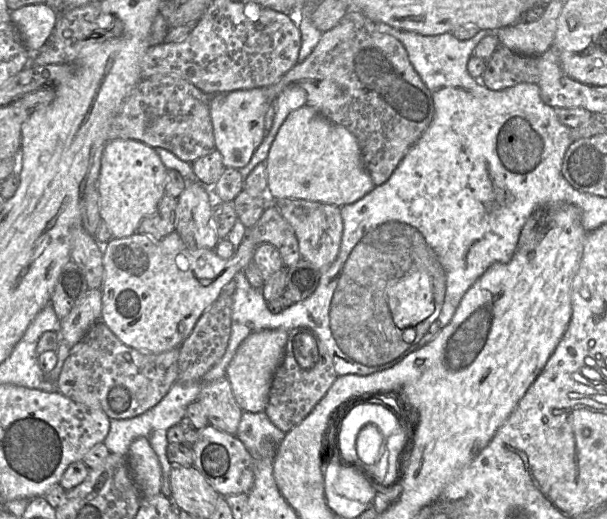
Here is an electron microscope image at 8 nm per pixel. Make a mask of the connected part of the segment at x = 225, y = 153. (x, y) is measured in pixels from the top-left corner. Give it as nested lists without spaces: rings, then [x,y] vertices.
[[[253,88],[209,96],[216,149],[222,154],[226,168],[242,169],[265,138],[265,116],[272,103],[267,97],[267,90]]]

